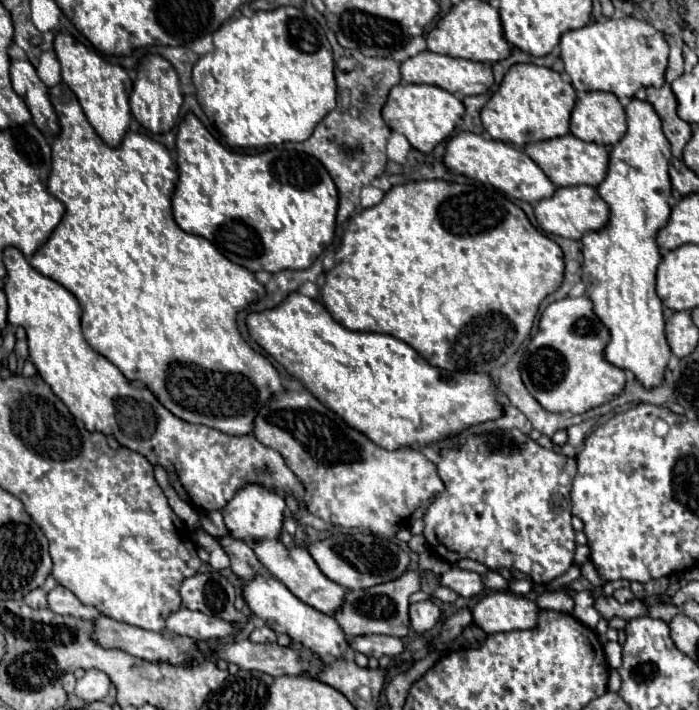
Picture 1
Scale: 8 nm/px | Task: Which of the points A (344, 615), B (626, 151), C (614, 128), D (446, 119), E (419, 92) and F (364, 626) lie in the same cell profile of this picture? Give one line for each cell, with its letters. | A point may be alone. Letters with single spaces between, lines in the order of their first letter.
A F
B
C
D E

